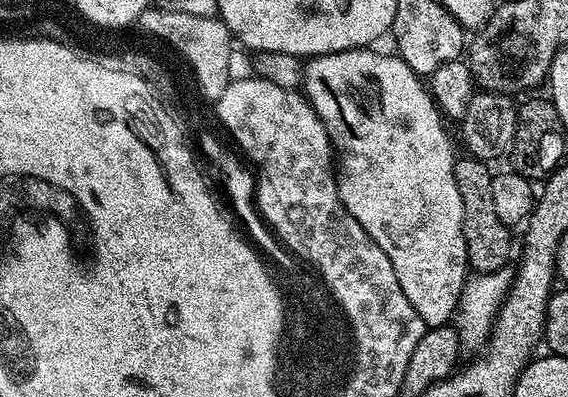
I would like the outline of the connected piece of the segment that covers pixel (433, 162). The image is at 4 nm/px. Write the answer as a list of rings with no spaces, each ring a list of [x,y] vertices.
[[[346,50],[336,54],[316,54],[314,58],[306,59],[303,67],[303,85],[305,97],[311,103],[312,108],[317,112],[319,119],[325,124],[327,135],[333,147],[334,157],[337,159],[337,181],[339,183],[339,195],[341,204],[369,232],[369,236],[389,256],[389,264],[393,264],[393,273],[397,276],[397,284],[401,284],[401,292],[405,292],[405,297],[409,304],[413,304],[413,309],[417,311],[417,316],[427,327],[445,326],[454,319],[461,300],[463,285],[469,277],[469,267],[467,264],[467,249],[465,248],[465,232],[463,231],[463,213],[461,212],[461,192],[457,192],[457,180],[455,179],[455,162],[447,150],[435,150],[431,142],[423,139],[423,122],[419,118],[414,118],[409,111],[403,110],[403,94],[393,87],[387,86],[387,62],[375,52],[356,52]]]

